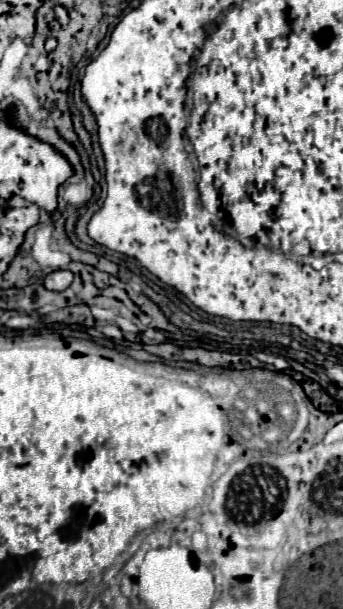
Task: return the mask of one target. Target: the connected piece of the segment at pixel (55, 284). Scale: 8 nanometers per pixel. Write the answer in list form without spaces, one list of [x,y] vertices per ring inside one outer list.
[[[60,269],[60,271],[54,271],[54,273],[46,275],[44,287],[50,289],[50,291],[64,291],[64,289],[68,289],[72,285],[72,279],[74,279],[72,271],[62,271]]]

